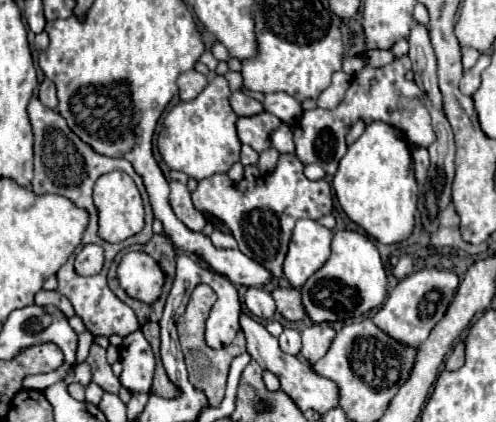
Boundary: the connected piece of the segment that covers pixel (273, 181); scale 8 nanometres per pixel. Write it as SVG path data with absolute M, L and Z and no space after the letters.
M280 154L276 170L268 174L268 180L258 178L254 182L248 182L248 180L236 182L236 180L230 180L228 174L214 174L214 176L198 182L198 188L192 192L192 202L200 212L220 218L230 228L232 236L238 242L238 248L246 256L264 264L274 274L274 278L280 278L282 276L282 262L284 262L290 234L292 234L296 220L300 220L300 218L320 220L322 216L330 214L332 212L332 188L326 180L316 180L316 182L308 180L304 176L304 164L294 154Z

